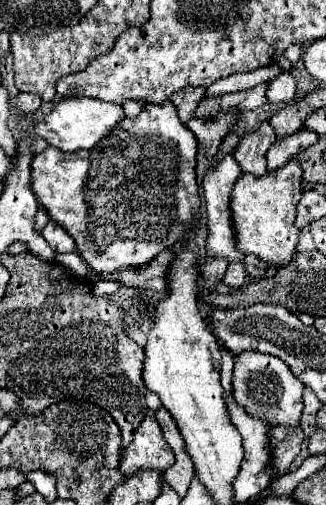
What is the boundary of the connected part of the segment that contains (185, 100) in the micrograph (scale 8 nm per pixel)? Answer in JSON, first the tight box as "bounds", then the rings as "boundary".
{"bounds":[170,86,204,122],"boundary":[[[198,86],[198,88],[180,90],[178,94],[174,94],[174,98],[170,98],[170,100],[176,104],[182,122],[188,122],[188,120],[194,118],[194,112],[196,112],[202,96],[204,96],[204,88]]]}

